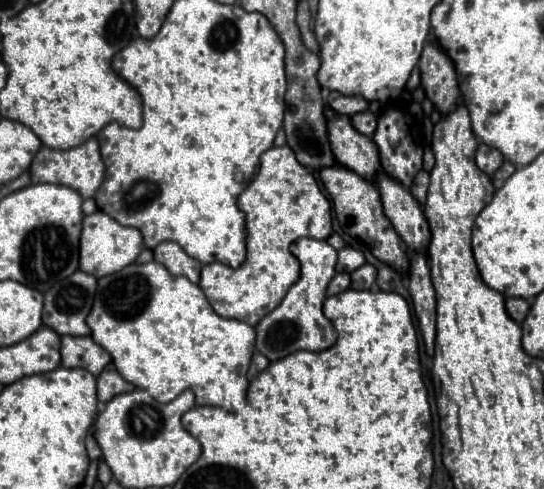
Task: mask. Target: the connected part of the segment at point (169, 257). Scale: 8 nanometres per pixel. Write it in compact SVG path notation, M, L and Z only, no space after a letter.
M162 242L154 248L154 260L160 262L172 276L186 276L190 282L198 284L202 264L184 254L176 242Z

